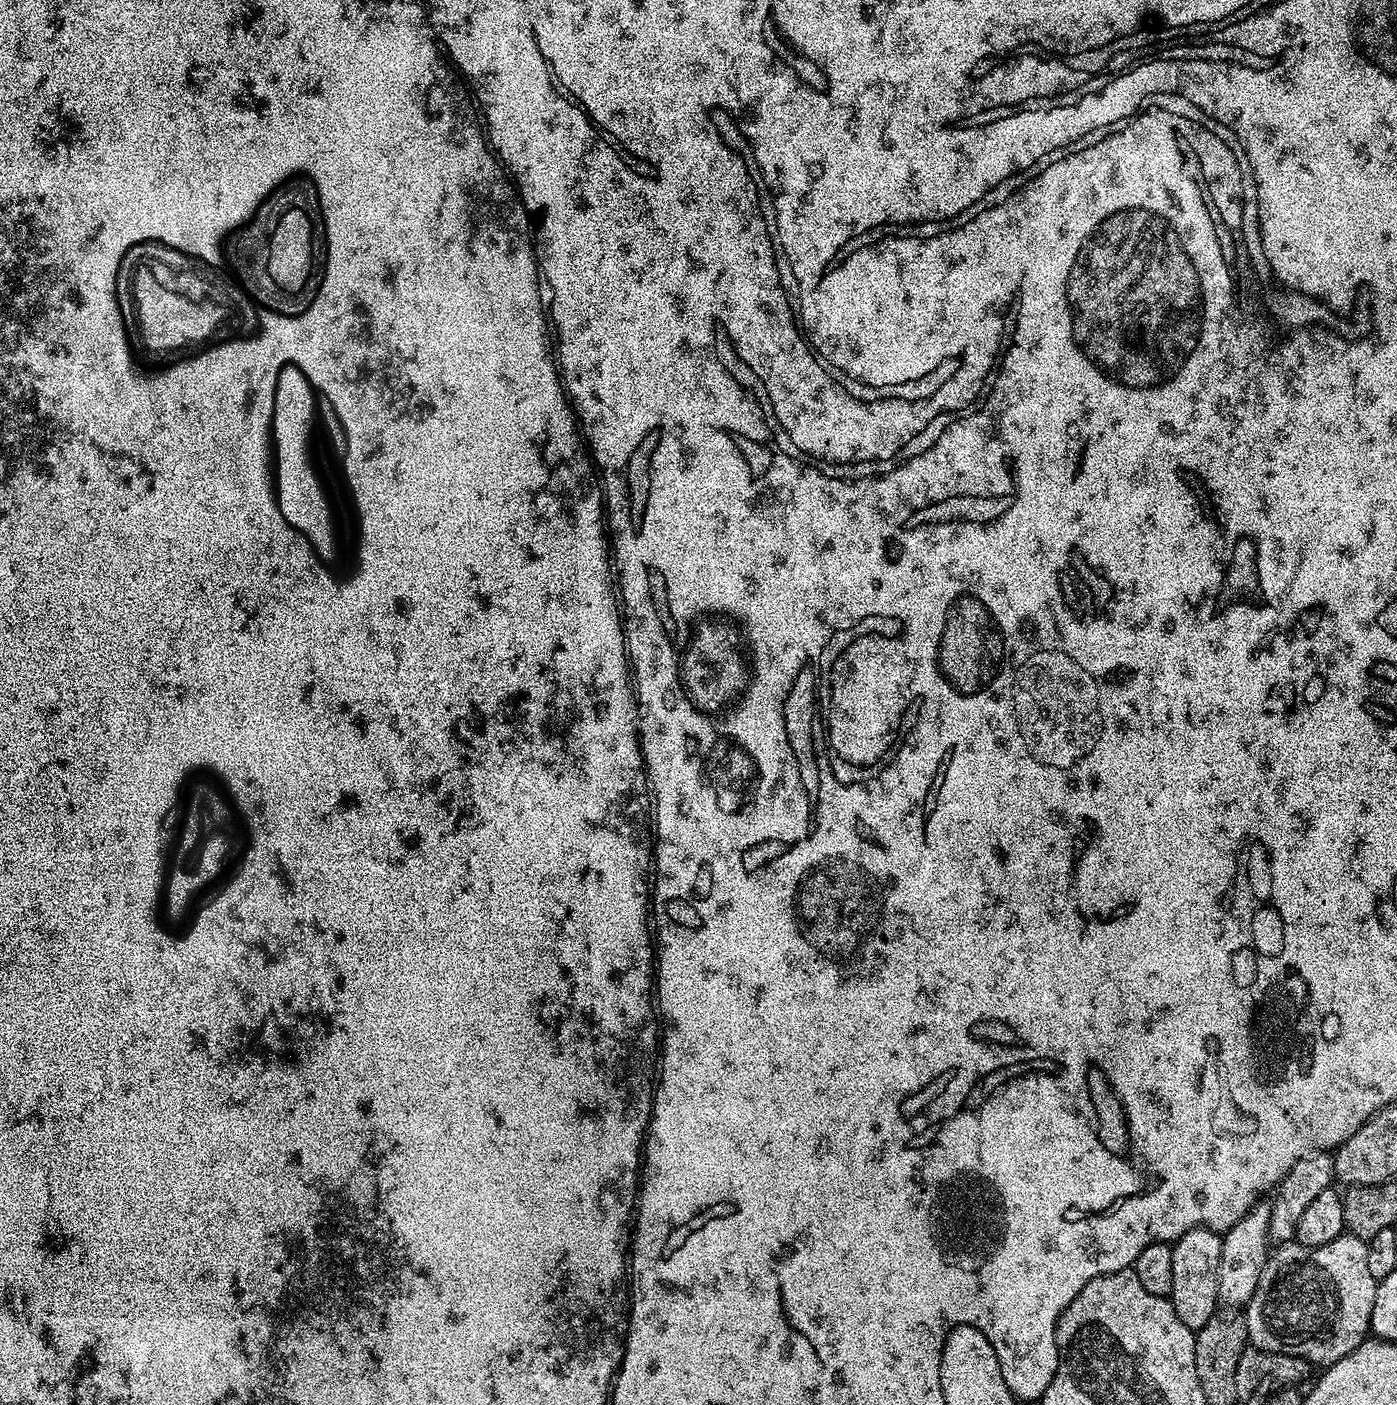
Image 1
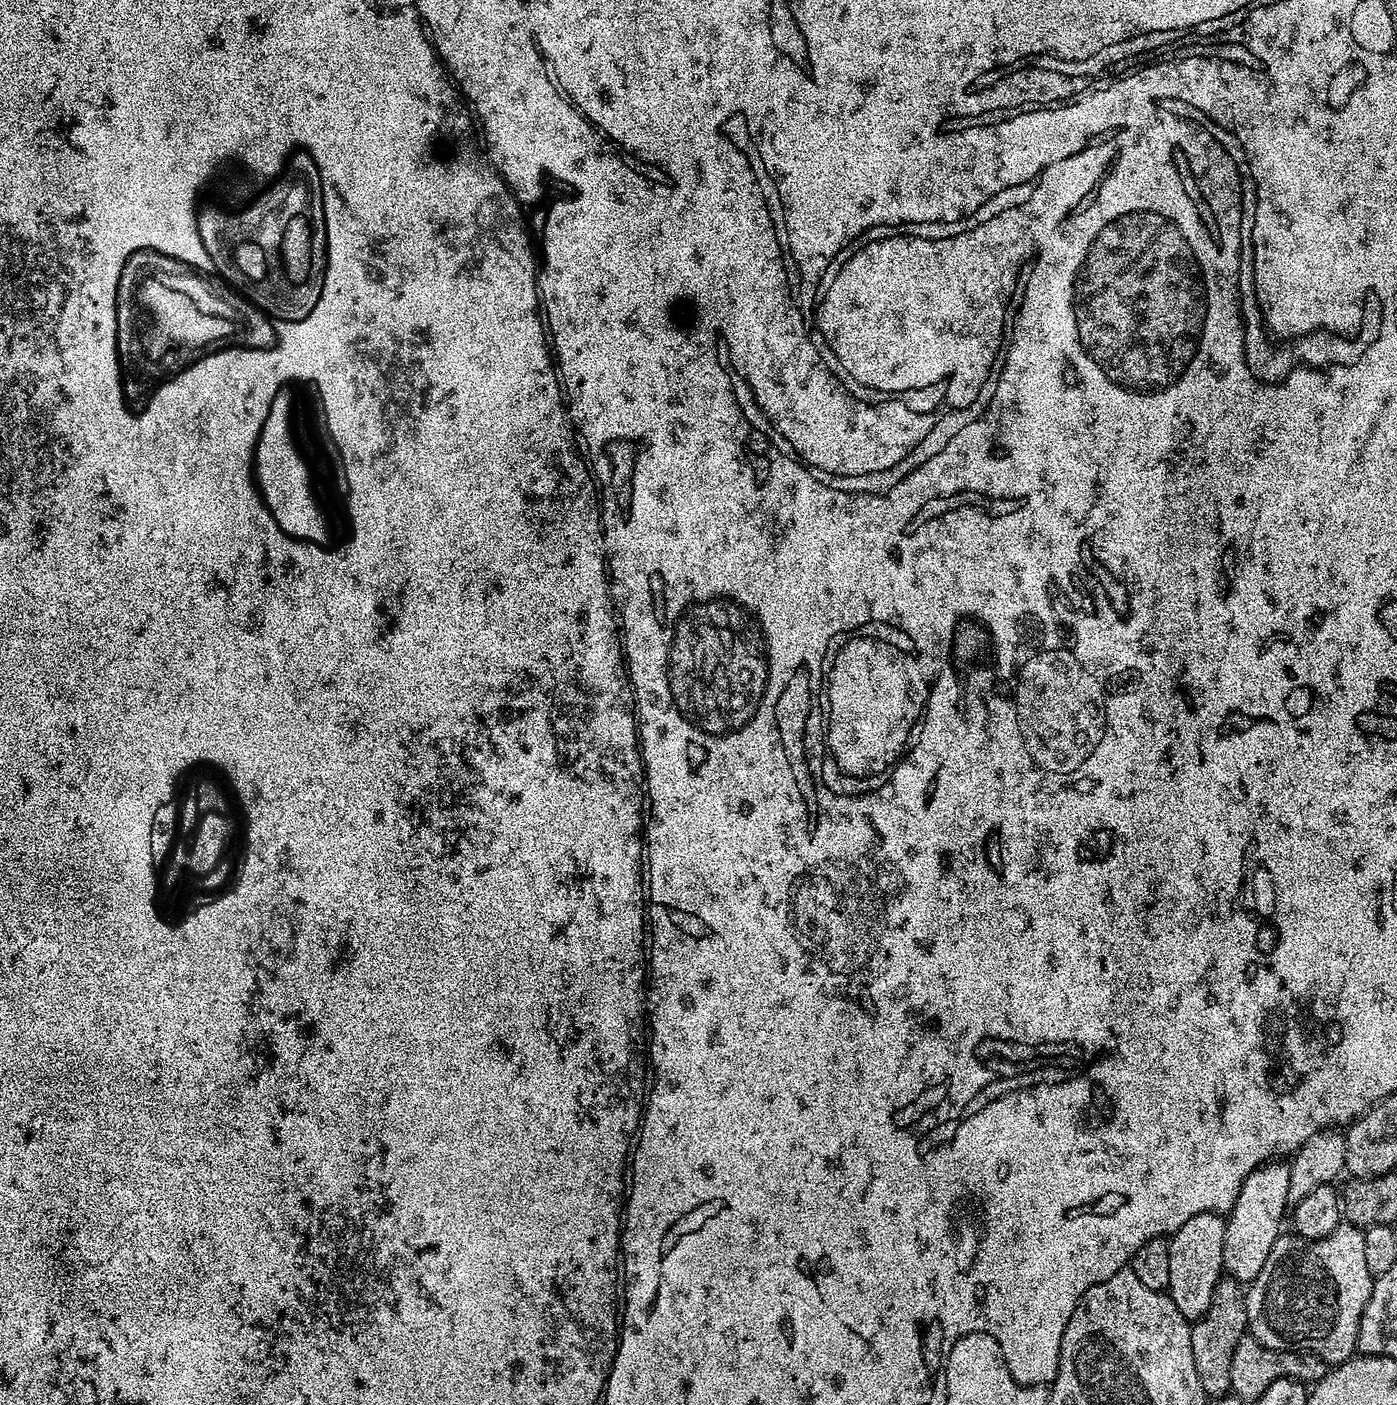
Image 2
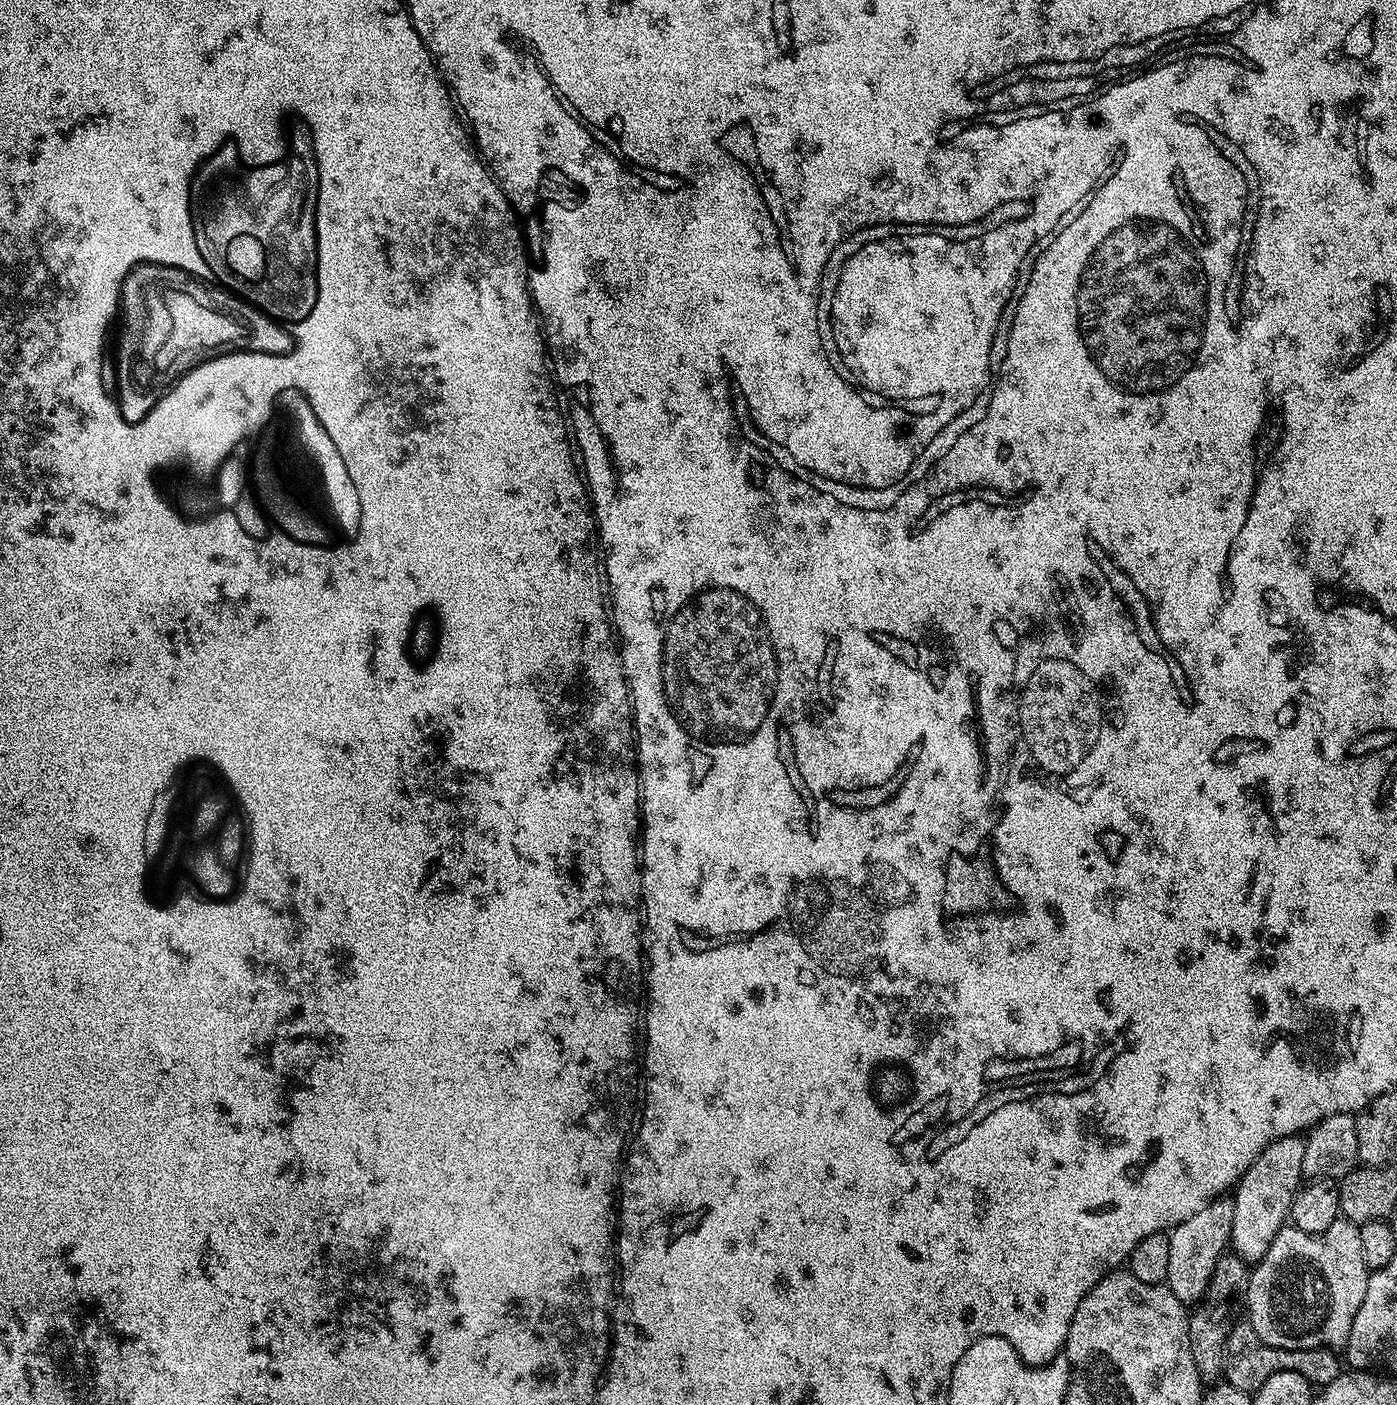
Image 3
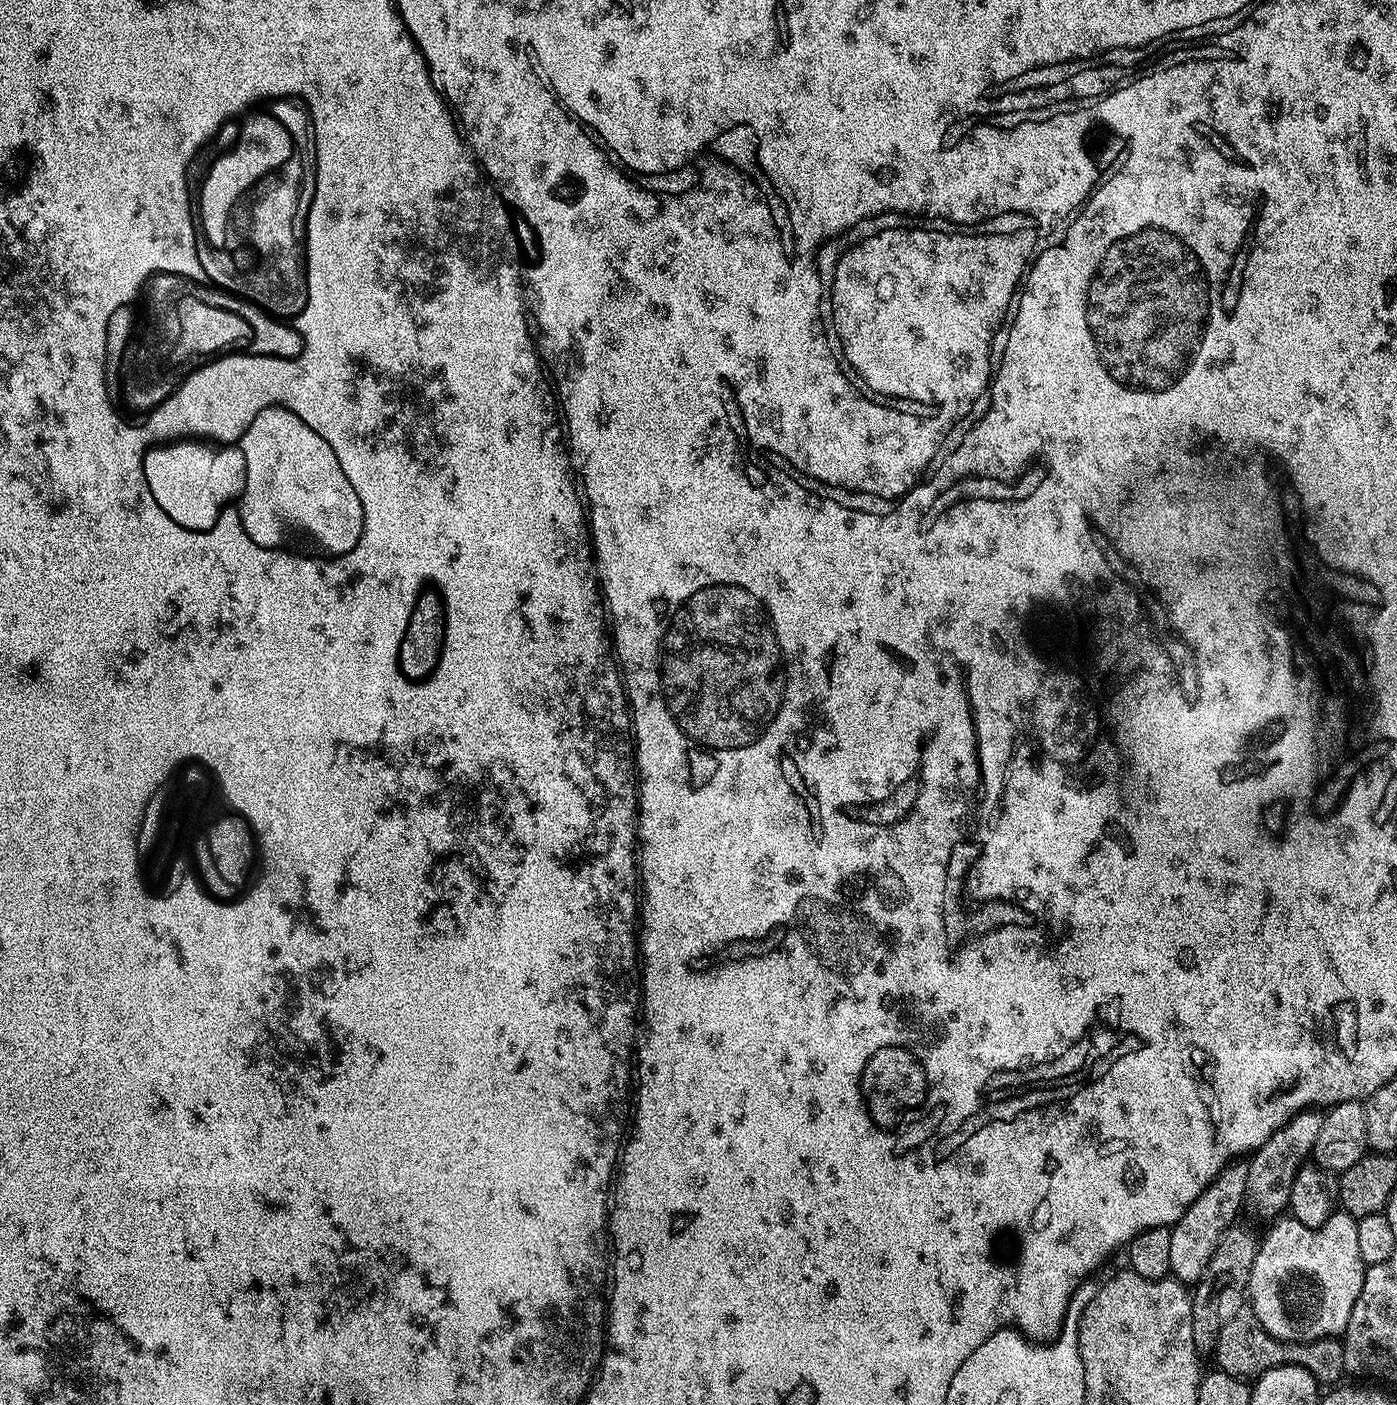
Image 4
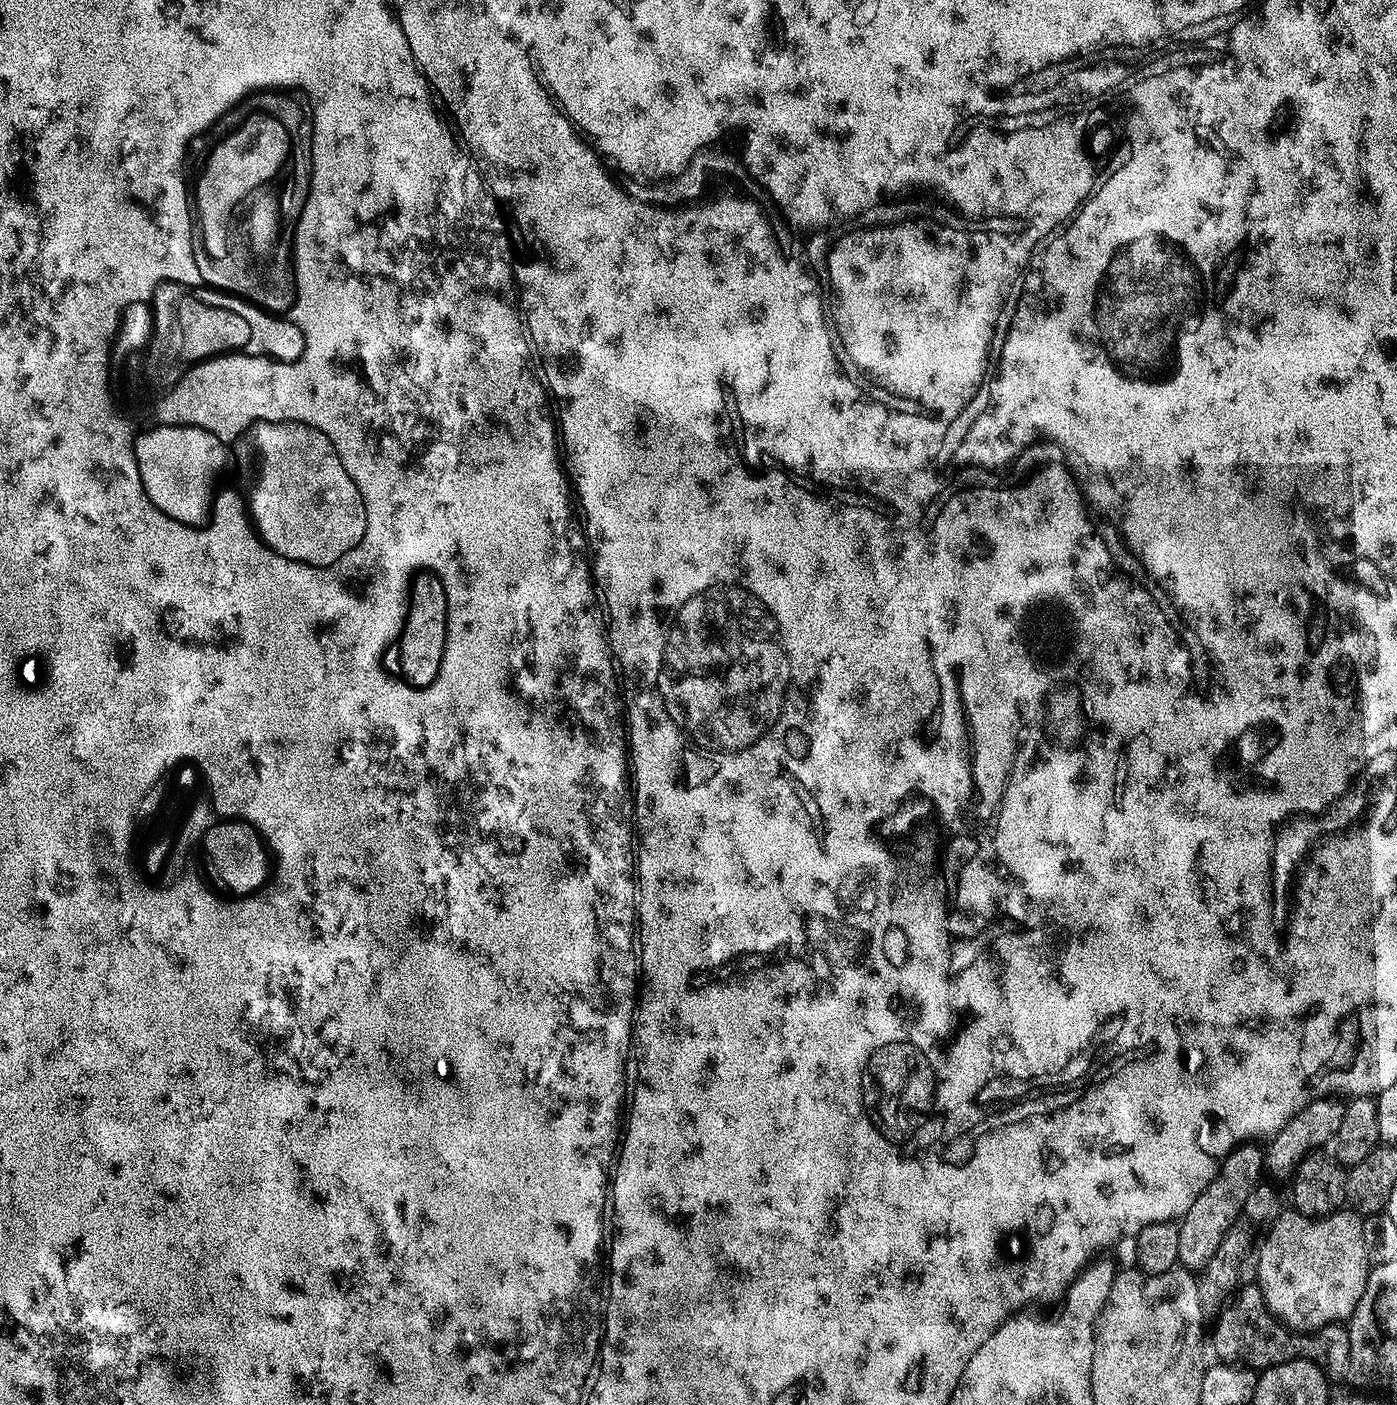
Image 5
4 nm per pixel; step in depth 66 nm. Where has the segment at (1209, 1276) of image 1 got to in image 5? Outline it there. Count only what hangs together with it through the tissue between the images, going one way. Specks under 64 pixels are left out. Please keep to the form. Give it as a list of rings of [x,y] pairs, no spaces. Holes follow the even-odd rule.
[[[1245,1142],[1223,1160],[1216,1172],[1216,1177],[1194,1198],[1194,1206],[1186,1210],[1178,1223],[1177,1261],[1179,1267],[1189,1272],[1199,1273],[1214,1258],[1214,1250],[1218,1250],[1218,1242],[1222,1242],[1222,1234],[1234,1223],[1244,1211],[1244,1203],[1254,1187],[1252,1176],[1248,1172],[1261,1171],[1265,1149],[1259,1143]]]

